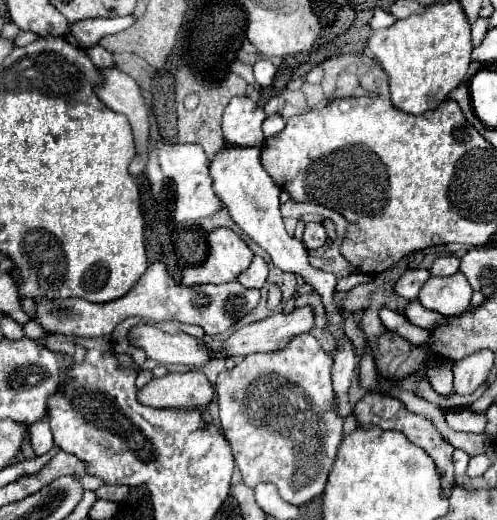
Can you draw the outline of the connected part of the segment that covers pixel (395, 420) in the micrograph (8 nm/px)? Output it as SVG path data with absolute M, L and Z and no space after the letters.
M368 393L366 397L362 397L356 407L354 407L354 417L358 421L358 427L370 429L370 427L380 427L380 429L394 429L394 431L402 431L406 435L406 439L410 443L414 443L416 447L424 449L436 463L436 469L442 477L442 489L454 489L456 477L454 477L454 465L452 465L452 453L454 447L450 441L446 441L440 431L434 427L434 423L426 417L426 415L418 415L412 413L404 407L402 401L388 397L388 395L380 395L380 393Z

